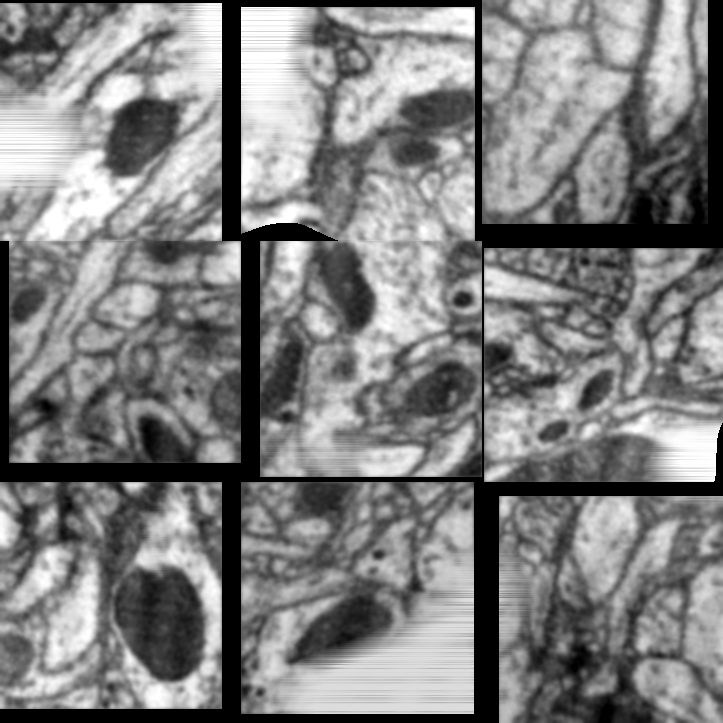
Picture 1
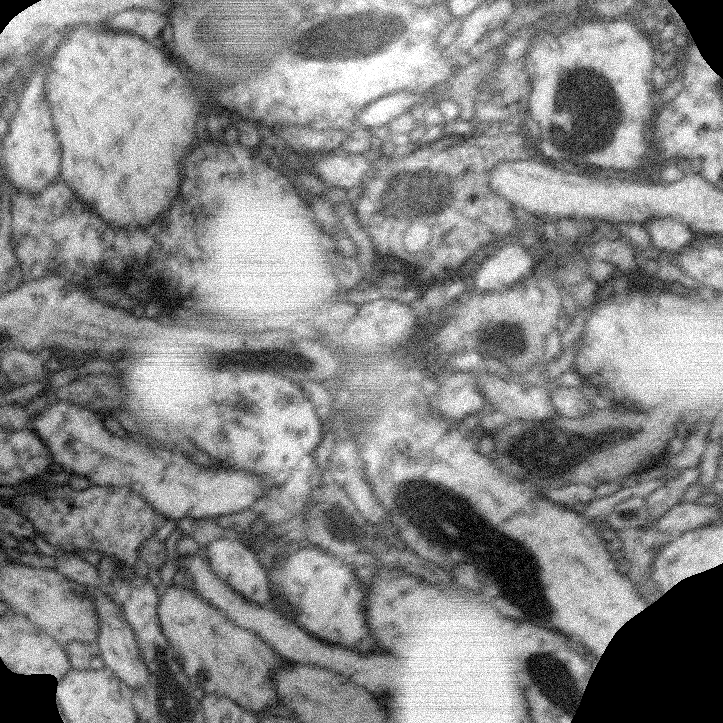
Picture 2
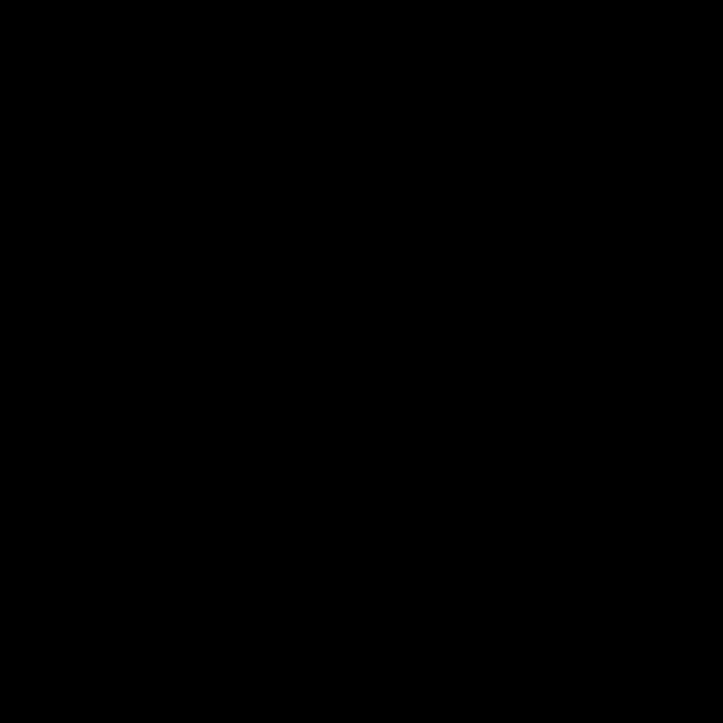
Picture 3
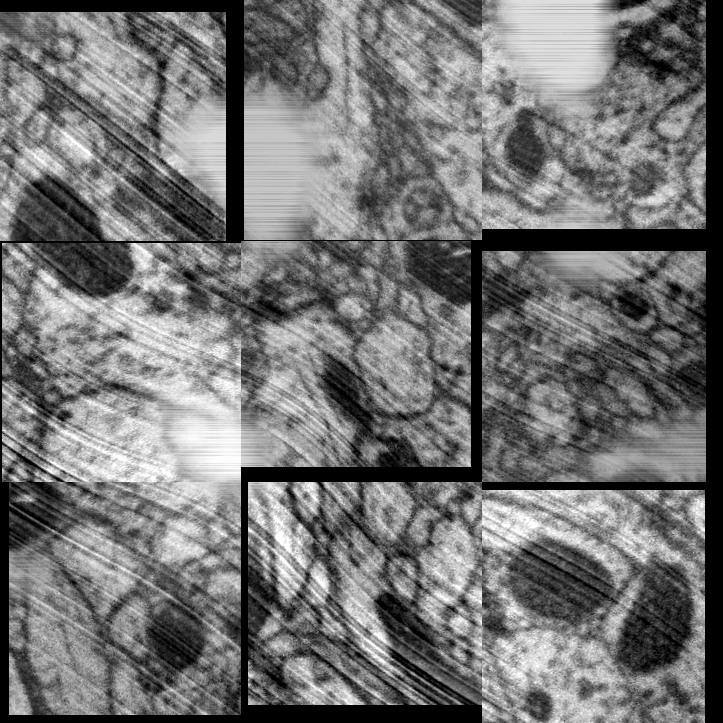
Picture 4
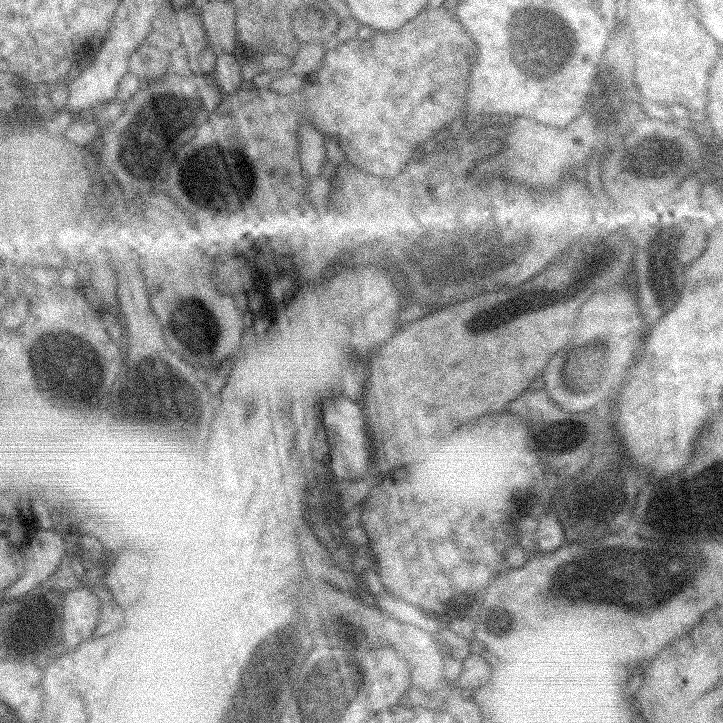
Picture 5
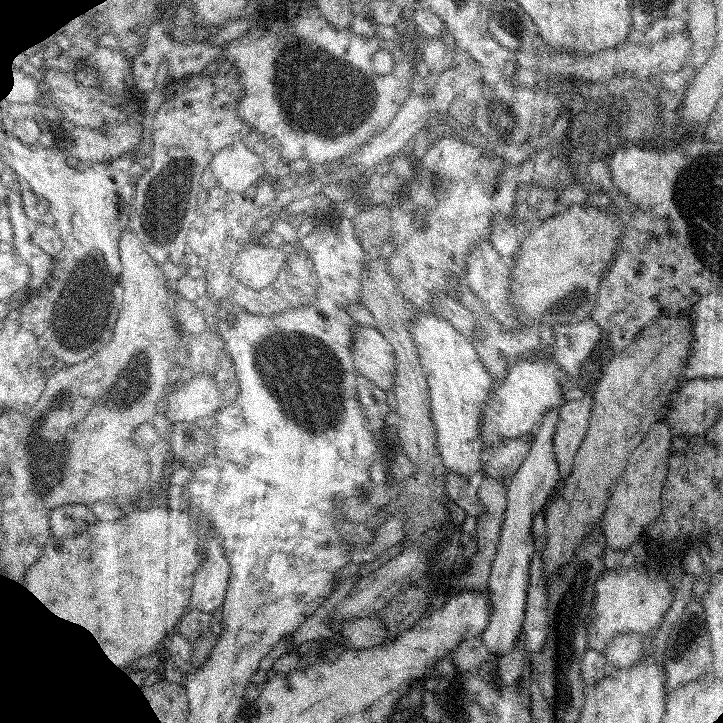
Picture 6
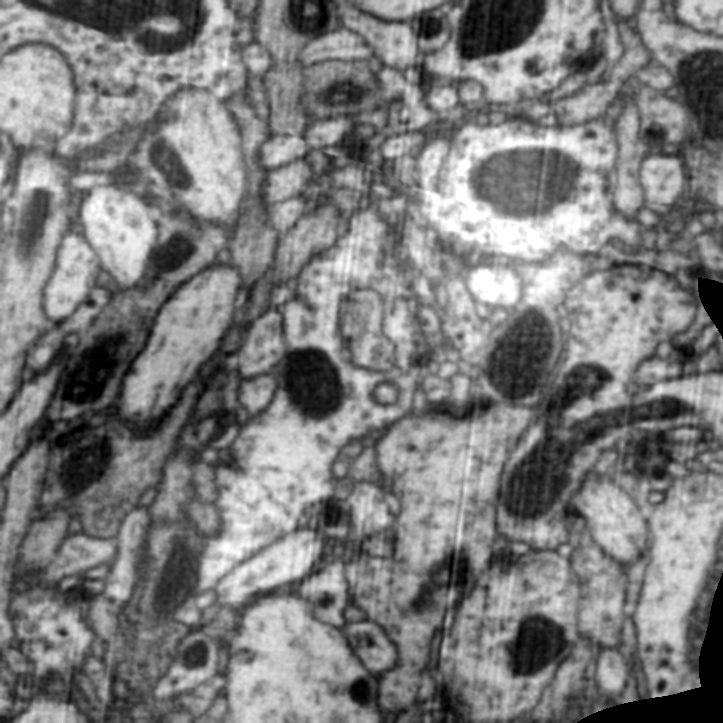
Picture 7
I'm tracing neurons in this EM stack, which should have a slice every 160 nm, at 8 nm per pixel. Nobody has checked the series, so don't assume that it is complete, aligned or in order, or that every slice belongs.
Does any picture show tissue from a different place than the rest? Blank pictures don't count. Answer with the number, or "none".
5

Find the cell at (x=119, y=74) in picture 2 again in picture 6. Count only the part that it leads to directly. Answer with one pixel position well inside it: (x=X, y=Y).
(x=101, y=605)

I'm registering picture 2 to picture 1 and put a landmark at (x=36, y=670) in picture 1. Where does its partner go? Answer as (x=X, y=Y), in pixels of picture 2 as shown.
(x=442, y=168)

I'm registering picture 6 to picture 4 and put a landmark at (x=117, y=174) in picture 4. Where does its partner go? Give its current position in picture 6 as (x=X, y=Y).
(x=396, y=394)

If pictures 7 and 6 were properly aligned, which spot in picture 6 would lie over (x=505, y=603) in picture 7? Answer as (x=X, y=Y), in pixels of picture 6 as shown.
(x=1, y=398)

